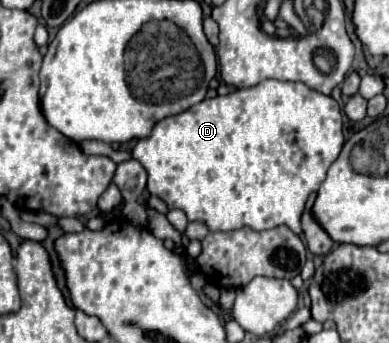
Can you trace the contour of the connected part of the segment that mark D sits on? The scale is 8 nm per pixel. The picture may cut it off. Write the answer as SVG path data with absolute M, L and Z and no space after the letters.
M266 79L254 87L248 89L238 89L230 95L224 97L214 97L214 99L204 99L198 105L192 105L188 111L174 115L174 117L166 117L162 121L158 121L152 129L152 135L146 139L140 139L136 143L136 147L132 149L132 157L136 161L142 163L142 167L148 171L148 191L156 197L160 197L162 201L166 201L168 209L182 209L190 221L204 221L208 225L210 231L232 231L232 229L240 229L240 227L252 227L256 231L264 231L264 229L272 229L278 225L286 225L290 227L296 235L302 233L300 227L300 219L306 207L306 201L310 197L310 193L314 193L320 183L326 179L326 171L328 167L336 161L340 149L344 145L344 137L342 137L342 113L338 103L328 97L322 95L314 89L310 89L304 83L290 83L290 81L278 81L278 79Z

